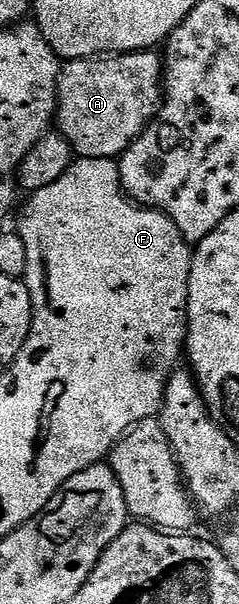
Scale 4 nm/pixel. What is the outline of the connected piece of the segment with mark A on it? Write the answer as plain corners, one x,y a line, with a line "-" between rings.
152,50
130,52
107,62
96,58
69,60
61,67
60,81
56,84
58,132
68,141
77,157
95,162
108,160
111,156
119,157
139,136
143,136
144,129
156,119
161,108
156,104
156,72
152,72
152,68
156,68
156,64
152,64
155,53

